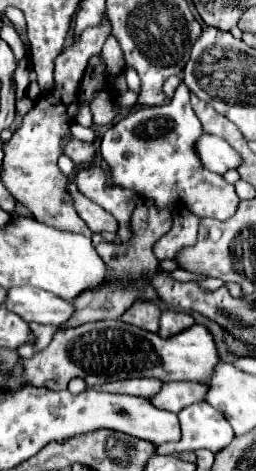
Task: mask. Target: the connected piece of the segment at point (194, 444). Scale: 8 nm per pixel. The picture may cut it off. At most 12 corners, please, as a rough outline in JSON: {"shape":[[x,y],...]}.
{"shape":[[195,403],[179,413],[181,441],[156,455],[209,449],[233,441],[221,411]]}

